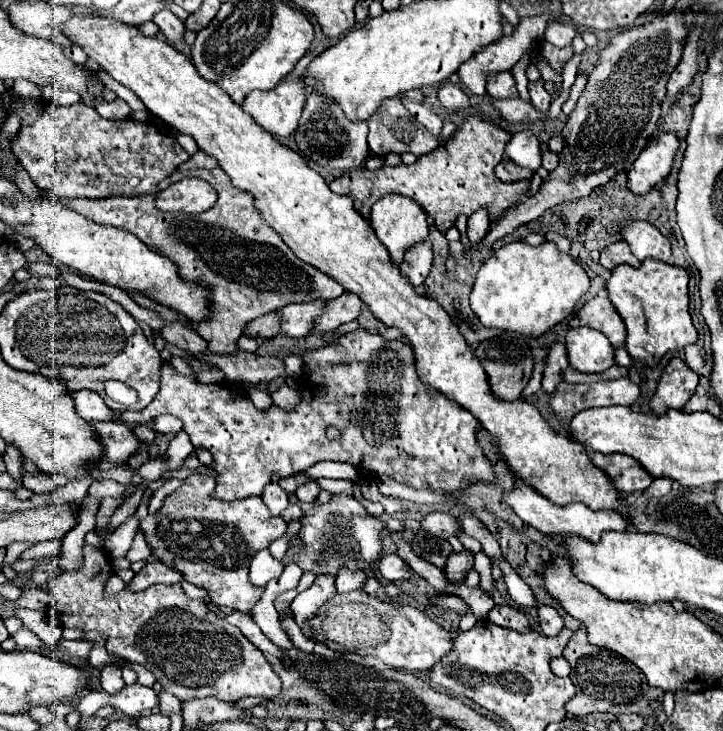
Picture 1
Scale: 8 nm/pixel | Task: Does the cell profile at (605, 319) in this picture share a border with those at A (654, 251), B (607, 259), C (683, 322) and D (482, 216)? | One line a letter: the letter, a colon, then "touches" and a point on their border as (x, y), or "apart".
A: apart
B: apart
C: touches (620, 317)
D: apart

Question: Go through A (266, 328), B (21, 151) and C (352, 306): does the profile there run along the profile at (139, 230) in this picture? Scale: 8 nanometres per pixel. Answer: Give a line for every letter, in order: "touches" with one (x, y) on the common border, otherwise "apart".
A: touches (255, 319)
B: touches (161, 190)
C: touches (334, 298)

